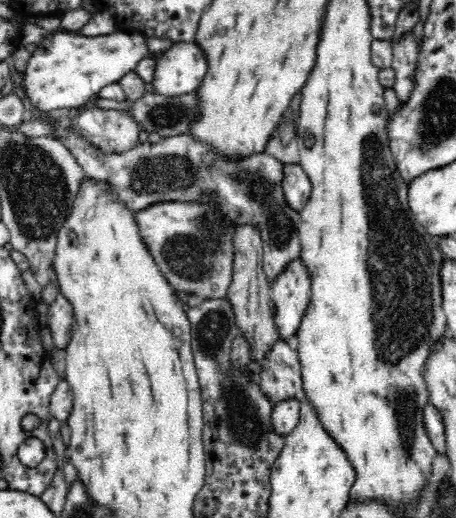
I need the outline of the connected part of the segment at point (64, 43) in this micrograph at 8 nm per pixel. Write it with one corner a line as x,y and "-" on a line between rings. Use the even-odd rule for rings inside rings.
59,30
45,36
37,45
31,47
31,57
27,60
25,72
23,72
21,86
29,102
43,112
54,112
64,109
74,112
77,109
88,106
99,95
100,90
107,85
117,82
121,76
131,72
141,59
151,56
147,50
145,35
139,31
119,32
119,34
107,34
90,37
81,32
68,32

